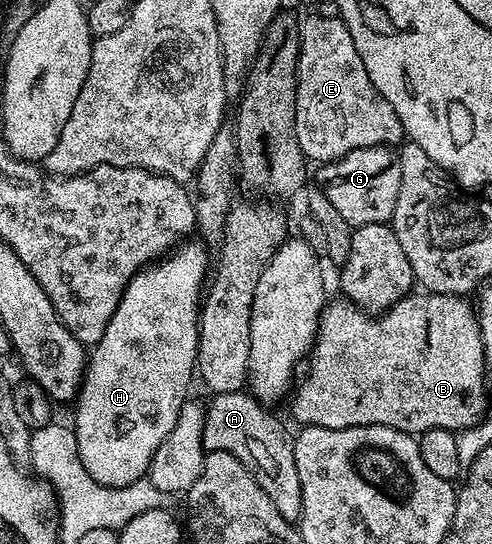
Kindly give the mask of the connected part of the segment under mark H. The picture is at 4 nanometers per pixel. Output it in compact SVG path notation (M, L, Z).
M184 244L174 247L167 258L158 259L129 279L115 314L99 342L92 345L90 352L93 353L88 353L83 368L79 395L72 405L71 429L83 469L107 487L136 485L140 476L148 473L162 437L170 434L180 407L187 399L185 391L189 388L189 375L194 375L197 363L199 288L205 267L208 264L210 267L211 256L209 260L201 244Z

